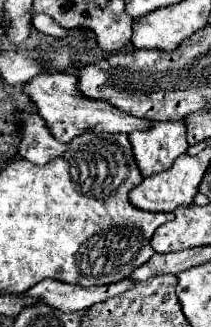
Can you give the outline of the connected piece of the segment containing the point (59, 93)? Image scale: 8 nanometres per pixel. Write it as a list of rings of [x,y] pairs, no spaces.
[[[41,71],[41,75],[35,75],[31,81],[23,85],[29,99],[37,105],[39,115],[45,119],[51,135],[59,143],[69,143],[73,137],[93,131],[93,133],[133,133],[133,131],[147,131],[153,127],[153,121],[133,117],[125,111],[117,111],[117,107],[105,103],[105,101],[93,101],[85,99],[77,91],[77,77],[71,73],[51,73]]]

